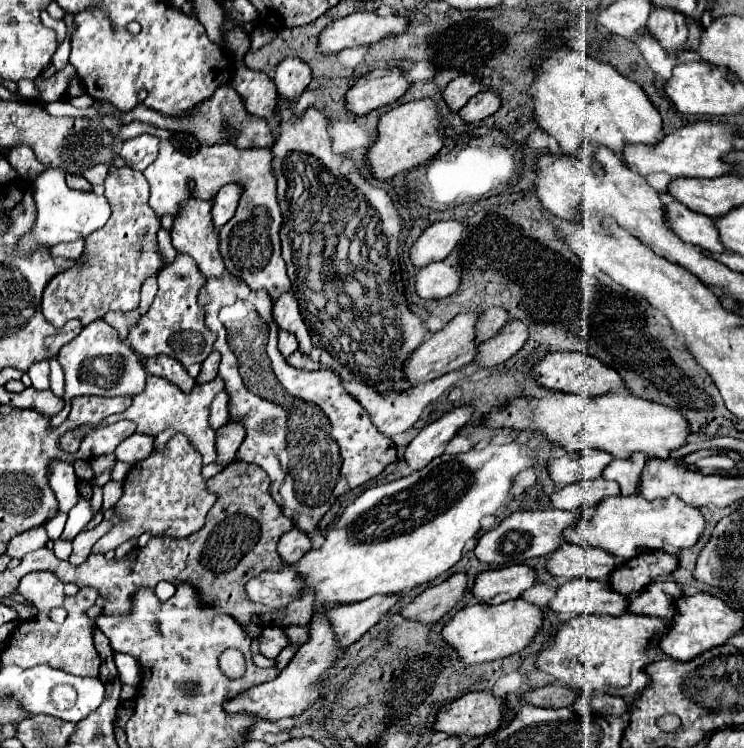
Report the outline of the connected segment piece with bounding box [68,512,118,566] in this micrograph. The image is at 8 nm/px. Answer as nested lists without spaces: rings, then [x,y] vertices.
[[[114,512],[110,520],[100,522],[96,528],[92,528],[92,530],[88,530],[88,532],[80,532],[80,534],[74,538],[74,542],[72,542],[72,544],[74,544],[74,550],[72,550],[68,562],[70,562],[72,566],[80,566],[80,564],[88,558],[88,554],[90,554],[92,546],[96,544],[96,540],[98,540],[104,532],[108,532],[108,528],[110,528],[112,524],[116,524],[116,520],[118,520],[118,514]]]

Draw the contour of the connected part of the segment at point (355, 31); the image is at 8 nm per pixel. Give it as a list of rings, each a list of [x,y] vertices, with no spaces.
[[[358,12],[334,20],[318,36],[318,50],[322,54],[338,54],[344,48],[368,46],[390,34],[402,34],[408,20],[396,14],[376,16],[374,12]]]

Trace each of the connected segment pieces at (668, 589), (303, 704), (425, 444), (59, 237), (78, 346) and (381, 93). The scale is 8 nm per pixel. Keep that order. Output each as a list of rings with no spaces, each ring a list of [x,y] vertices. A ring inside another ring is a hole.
[[[650,582],[640,594],[628,598],[628,612],[670,620],[676,614],[674,602],[680,596],[682,596],[682,590],[678,584]]]
[[[318,608],[314,612],[312,620],[312,632],[310,632],[310,642],[304,644],[298,654],[292,658],[292,662],[276,676],[276,680],[256,684],[248,688],[248,692],[238,694],[236,698],[230,698],[224,702],[224,710],[230,714],[250,714],[250,716],[260,716],[264,720],[280,720],[286,716],[296,716],[302,714],[312,702],[320,698],[320,692],[314,692],[314,684],[322,680],[324,672],[336,662],[336,658],[344,652],[338,648],[332,630],[328,628],[328,620],[320,616],[320,612],[326,612],[326,608]]]
[[[460,406],[444,414],[440,420],[422,428],[420,434],[406,448],[406,454],[404,454],[406,464],[412,470],[422,470],[426,464],[430,464],[430,460],[440,456],[444,452],[444,446],[468,422],[470,414],[472,414],[472,406]]]
[[[63,166],[46,170],[34,180],[34,198],[38,206],[36,226],[20,239],[17,247],[19,254],[30,254],[44,245],[54,246],[58,242],[72,242],[78,238],[86,238],[92,232],[100,230],[110,218],[110,204],[106,196],[98,196],[92,190],[84,192],[68,188]]]
[[[96,320],[96,324],[88,324],[72,342],[60,348],[56,360],[60,362],[66,374],[66,392],[64,400],[82,394],[98,394],[98,396],[136,396],[142,392],[146,384],[146,372],[140,364],[140,358],[132,352],[132,348],[118,340],[118,332],[108,326],[104,320]]]
[[[400,68],[372,70],[350,86],[344,96],[344,104],[352,114],[368,114],[376,108],[396,102],[408,90],[408,86],[410,82],[404,78]]]

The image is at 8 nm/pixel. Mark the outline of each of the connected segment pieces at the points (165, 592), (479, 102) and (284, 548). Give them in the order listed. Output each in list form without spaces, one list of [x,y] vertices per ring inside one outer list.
[[[162,581],[157,584],[154,591],[158,599],[164,602],[174,595],[176,587],[169,582]]]
[[[478,92],[472,100],[468,100],[464,104],[464,108],[460,108],[460,118],[464,122],[478,122],[484,120],[486,116],[494,114],[500,106],[500,100],[496,100],[496,96],[492,96],[492,92]]]
[[[292,528],[290,532],[282,534],[282,538],[278,542],[278,554],[286,564],[294,564],[296,560],[300,560],[300,556],[304,556],[304,552],[308,552],[308,548],[312,548],[310,536],[306,532],[302,532],[300,528]]]

